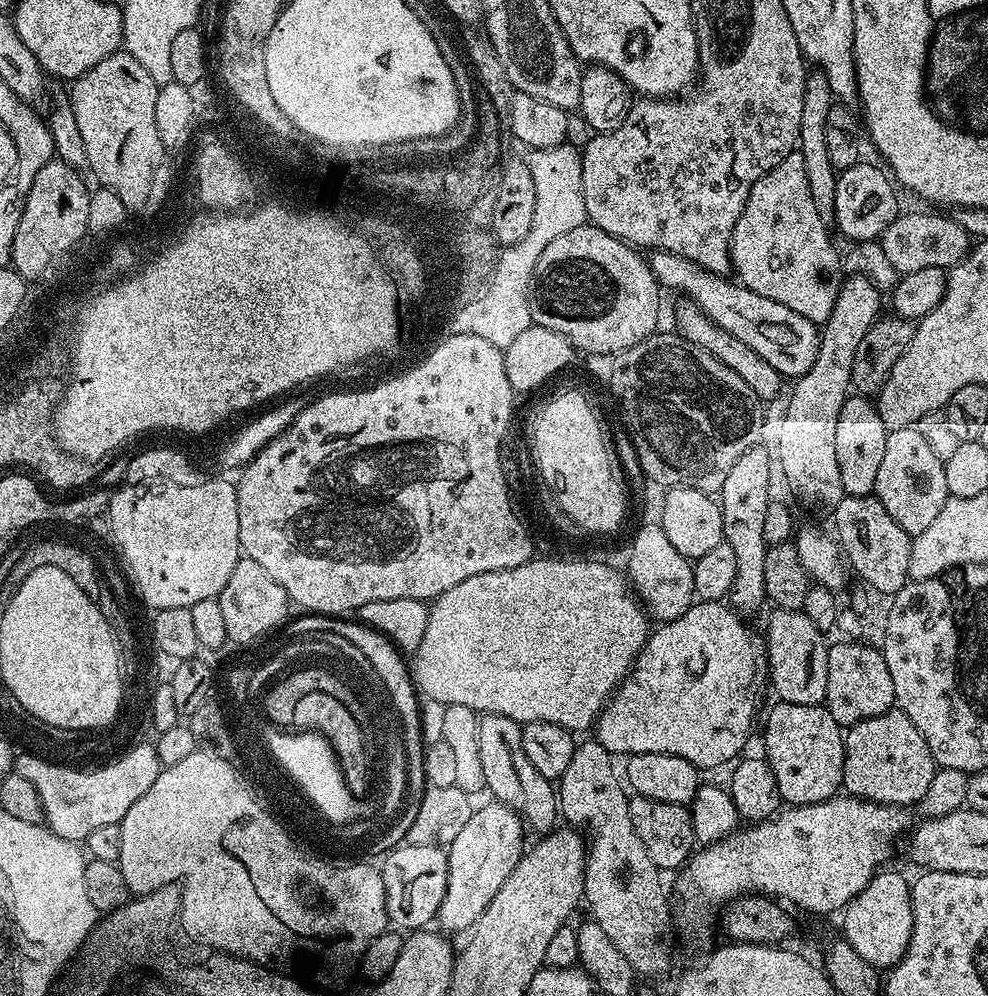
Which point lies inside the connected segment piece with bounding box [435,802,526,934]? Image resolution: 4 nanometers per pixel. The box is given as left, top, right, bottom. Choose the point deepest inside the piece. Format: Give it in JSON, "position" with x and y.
{"position":[492,842]}

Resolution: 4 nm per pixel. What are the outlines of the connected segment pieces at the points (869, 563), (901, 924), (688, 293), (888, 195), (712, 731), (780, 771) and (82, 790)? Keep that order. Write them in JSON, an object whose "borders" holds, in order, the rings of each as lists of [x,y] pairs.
{"borders":[[[[873,494],[870,496],[844,495],[831,513],[832,520],[836,523],[834,537],[846,561],[847,567],[857,572],[859,579],[874,590],[883,594],[896,595],[902,586],[908,583],[910,577],[910,550],[912,537],[890,514],[886,514],[886,506],[878,502]]],[[[888,871],[877,872],[866,890],[852,899],[842,912],[843,939],[848,940],[850,946],[854,946],[854,950],[858,950],[862,958],[866,958],[866,962],[881,970],[892,968],[904,960],[906,950],[913,947],[910,934],[918,928],[912,909],[912,885],[909,877],[904,877],[900,872]]],[[[656,250],[651,253],[650,263],[661,289],[668,291],[669,288],[694,301],[712,321],[726,330],[726,334],[734,334],[738,342],[746,342],[754,354],[770,362],[782,377],[803,376],[814,364],[821,329],[810,318],[802,318],[798,310],[790,310],[790,306],[782,306],[782,302],[774,302],[774,298],[762,298],[762,294],[754,294],[754,290],[739,282],[731,284],[727,275],[706,270],[678,254]]],[[[879,163],[876,164],[855,164],[837,175],[834,190],[834,228],[850,240],[849,242],[875,241],[884,235],[890,222],[894,222],[901,215],[902,207],[900,208],[900,200],[896,197],[897,185],[893,177]]],[[[719,600],[692,603],[680,617],[663,621],[658,627],[660,629],[649,635],[644,649],[636,655],[631,672],[600,711],[594,725],[595,740],[613,754],[674,754],[678,758],[686,758],[701,770],[731,765],[752,736],[756,711],[760,708],[760,695],[764,688],[766,692],[766,640],[748,624],[751,623],[740,613]]],[[[776,702],[764,724],[764,752],[778,778],[785,805],[817,804],[841,791],[844,782],[844,732],[823,704],[798,706]]],[[[136,742],[129,747],[125,747],[119,754],[112,756],[114,758],[109,764],[100,764],[97,768],[84,768],[86,766],[71,768],[60,764],[50,766],[48,762],[39,758],[30,758],[28,753],[21,751],[15,757],[14,770],[22,778],[26,778],[26,782],[30,782],[30,786],[34,786],[34,790],[38,792],[38,798],[44,811],[43,823],[49,830],[67,840],[80,842],[85,839],[86,833],[98,826],[119,824],[120,819],[126,814],[126,810],[130,810],[130,806],[134,806],[134,802],[150,786],[154,786],[154,782],[159,778],[162,765],[156,753],[155,743],[140,743]]]]}

